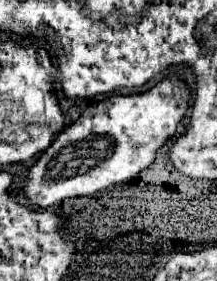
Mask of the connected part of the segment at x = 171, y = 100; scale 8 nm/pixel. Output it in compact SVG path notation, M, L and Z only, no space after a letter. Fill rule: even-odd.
M179 77L163 79L153 89L139 95L113 95L105 101L91 103L73 125L65 127L57 135L57 139L47 147L47 151L39 157L39 161L29 169L27 179L21 187L21 193L33 205L47 209L57 203L63 203L65 199L93 197L97 191L109 185L131 181L153 163L157 149L163 147L169 137L173 137L175 127L185 117L187 107L189 107L189 91L187 91L187 85Z

